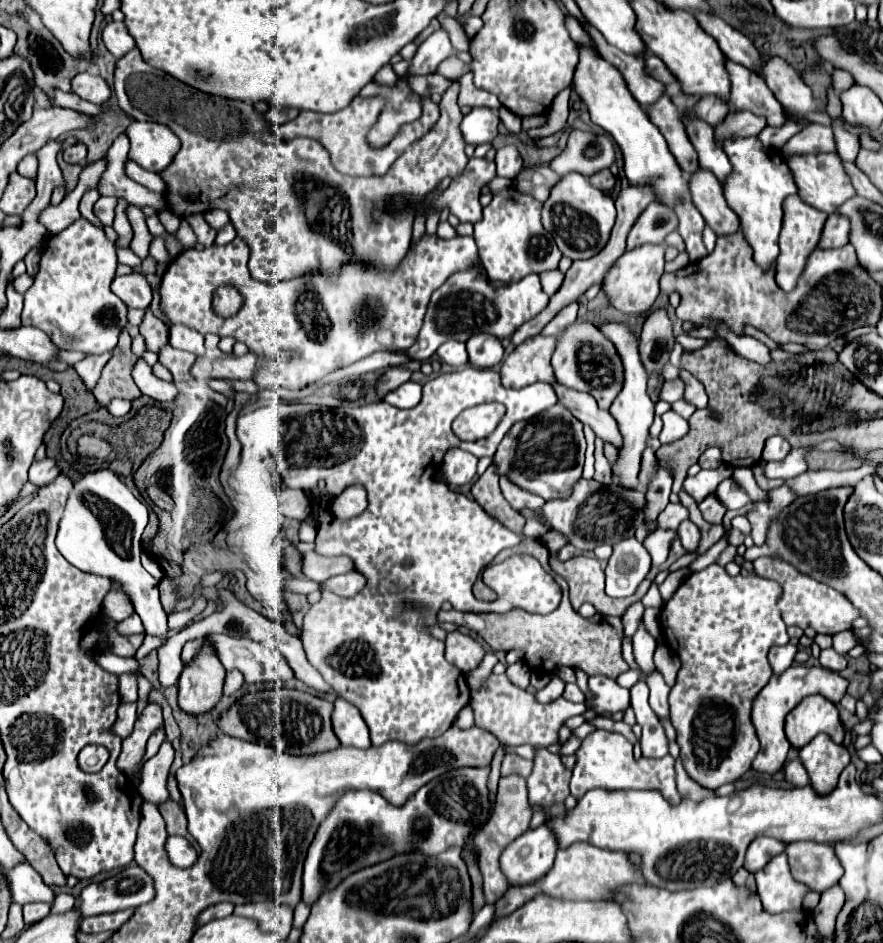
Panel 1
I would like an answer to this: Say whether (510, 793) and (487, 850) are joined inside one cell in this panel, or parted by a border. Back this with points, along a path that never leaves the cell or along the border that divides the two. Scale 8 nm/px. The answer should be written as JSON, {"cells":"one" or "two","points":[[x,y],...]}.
{"cells":"one","points":[[493,831]]}

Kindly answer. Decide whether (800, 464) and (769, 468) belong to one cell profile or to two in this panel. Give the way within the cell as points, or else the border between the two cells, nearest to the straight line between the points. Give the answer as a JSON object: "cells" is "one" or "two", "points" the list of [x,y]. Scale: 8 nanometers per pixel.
{"cells":"one","points":[[784,472]]}

